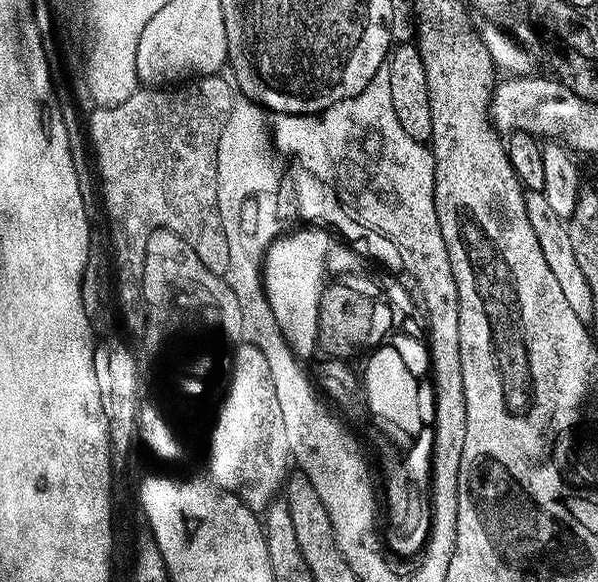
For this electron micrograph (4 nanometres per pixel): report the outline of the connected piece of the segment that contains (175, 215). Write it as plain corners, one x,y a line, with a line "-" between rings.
220,74
206,75
168,89
142,86
131,93
123,105
94,106
89,119
87,115
87,139
95,156
100,198
121,195
111,219
117,219
117,227
121,227
125,235
136,235
138,243
141,243
141,239
145,239
144,226
162,227
183,237
207,269
225,273
229,269
231,249
221,231
221,214
217,204
217,154
219,137
233,108
235,91
228,78
221,78

